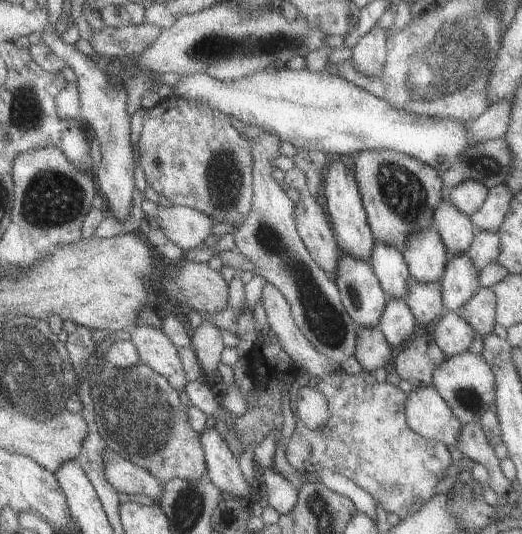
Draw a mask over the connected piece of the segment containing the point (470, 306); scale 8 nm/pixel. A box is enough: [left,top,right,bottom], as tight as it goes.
[456,286,496,338]

